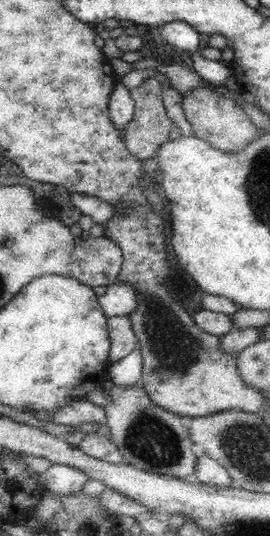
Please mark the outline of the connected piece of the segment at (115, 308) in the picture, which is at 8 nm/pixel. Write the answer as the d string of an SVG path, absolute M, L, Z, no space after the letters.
M126 284L107 285L105 293L98 296L98 306L102 308L107 320L111 317L124 317L136 307L136 292Z

